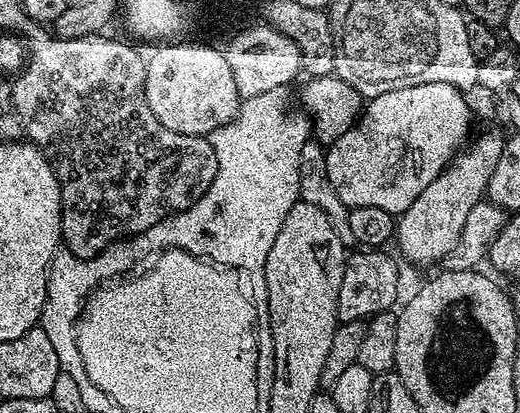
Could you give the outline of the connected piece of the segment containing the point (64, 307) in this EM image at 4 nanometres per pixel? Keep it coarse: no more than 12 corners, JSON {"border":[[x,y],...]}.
{"border":[[120,242],[90,260],[61,246],[39,327],[81,394],[97,392],[78,354],[84,303],[130,262]]}

